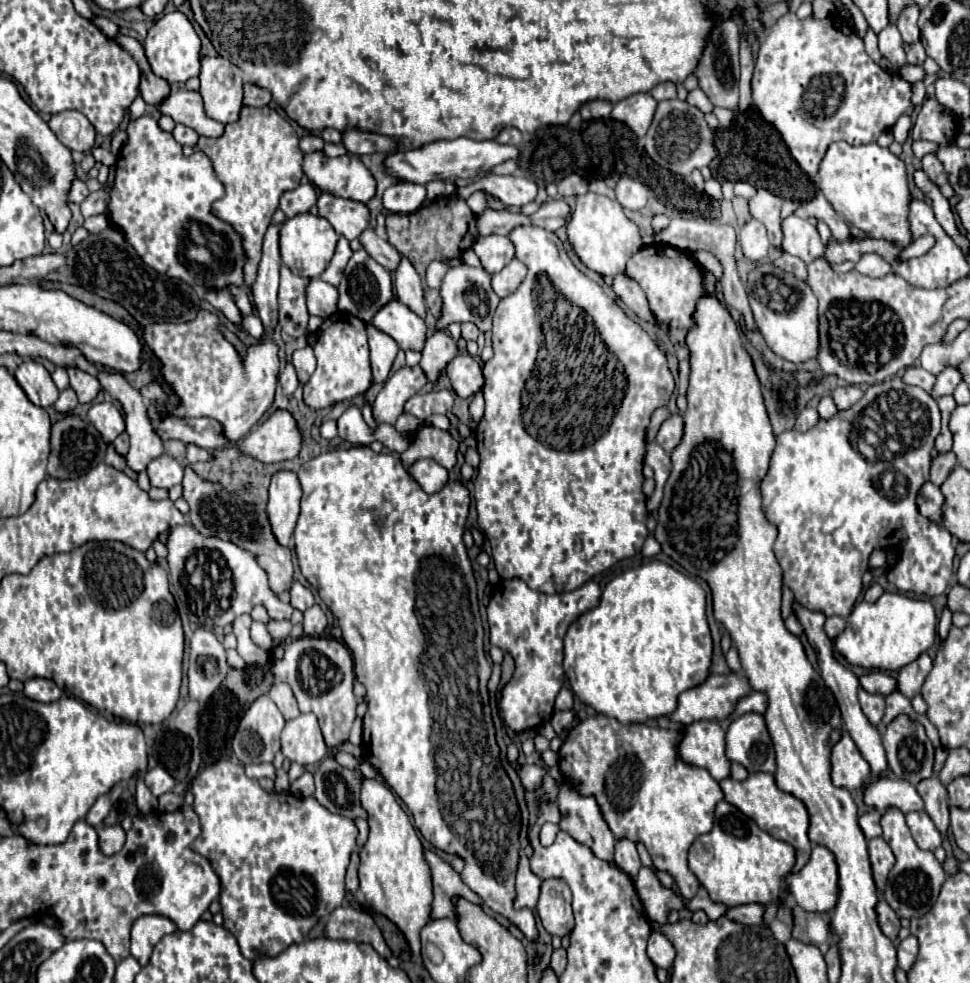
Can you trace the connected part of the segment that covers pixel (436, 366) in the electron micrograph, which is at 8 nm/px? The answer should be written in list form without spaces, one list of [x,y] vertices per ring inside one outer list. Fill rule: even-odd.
[[[436,331],[434,335],[430,335],[430,337],[426,339],[426,343],[424,343],[422,361],[420,361],[426,377],[434,383],[434,381],[440,377],[444,365],[446,365],[452,357],[456,357],[456,353],[458,353],[456,339],[452,339],[448,333]]]

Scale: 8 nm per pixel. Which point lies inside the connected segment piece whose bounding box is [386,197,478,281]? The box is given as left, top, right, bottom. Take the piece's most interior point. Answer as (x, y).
(442, 229)

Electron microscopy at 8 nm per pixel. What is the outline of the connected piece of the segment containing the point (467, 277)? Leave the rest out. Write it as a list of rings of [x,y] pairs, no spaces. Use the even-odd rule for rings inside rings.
[[[466,263],[450,267],[442,279],[440,297],[442,297],[442,313],[440,313],[440,319],[436,321],[436,329],[444,329],[452,321],[456,321],[456,323],[472,321],[478,325],[478,329],[482,333],[492,329],[492,317],[500,303],[500,297],[492,291],[490,275],[482,267],[470,267]]]

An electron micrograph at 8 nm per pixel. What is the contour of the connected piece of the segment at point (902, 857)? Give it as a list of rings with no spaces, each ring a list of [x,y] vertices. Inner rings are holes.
[[[886,809],[880,825],[884,829],[882,837],[888,841],[888,845],[892,847],[892,851],[896,855],[896,865],[892,867],[892,871],[888,875],[888,885],[882,891],[882,897],[894,909],[894,913],[898,917],[906,917],[906,919],[924,917],[932,909],[932,905],[938,901],[942,883],[946,881],[946,873],[944,873],[942,865],[936,861],[932,851],[922,851],[916,845],[912,833],[904,821],[904,813],[900,813],[898,809]]]

